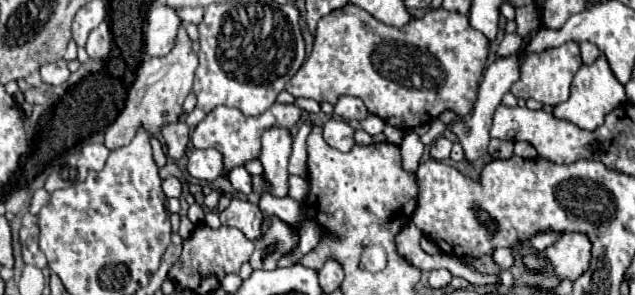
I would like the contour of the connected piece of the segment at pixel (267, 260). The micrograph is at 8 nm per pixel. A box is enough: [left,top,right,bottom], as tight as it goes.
[251,216,299,270]

